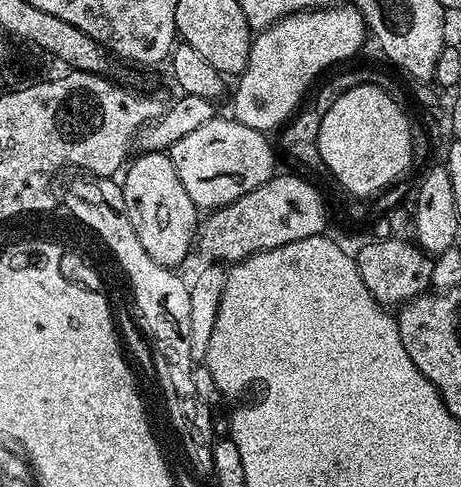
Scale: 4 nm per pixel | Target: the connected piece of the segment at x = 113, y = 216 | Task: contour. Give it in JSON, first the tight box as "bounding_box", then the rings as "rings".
{"bounding_box":[69,177,195,385],"rings":[[[111,177],[104,181],[79,181],[73,185],[69,193],[69,204],[76,210],[77,216],[84,218],[100,230],[102,237],[116,250],[121,265],[125,266],[131,301],[135,306],[135,317],[141,320],[141,329],[153,348],[153,369],[155,380],[165,385],[189,385],[191,371],[195,362],[191,359],[190,346],[190,302],[189,285],[170,266],[155,263],[147,251],[143,251],[143,243],[139,243],[139,235],[135,235],[135,227],[131,227],[131,219],[125,210],[125,200],[121,189],[109,185]]]}

